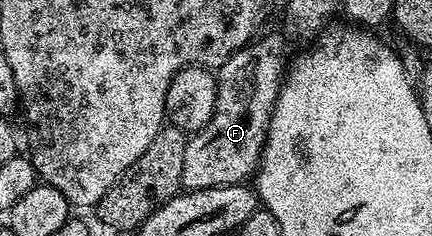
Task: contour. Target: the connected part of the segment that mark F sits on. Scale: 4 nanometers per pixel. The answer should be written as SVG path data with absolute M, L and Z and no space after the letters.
M265 35L233 53L229 61L218 67L213 117L200 131L194 132L185 145L181 184L186 190L224 187L243 183L254 176L263 153L263 143L267 140L279 87L283 84L284 74L289 67L289 56L292 54L285 36Z

